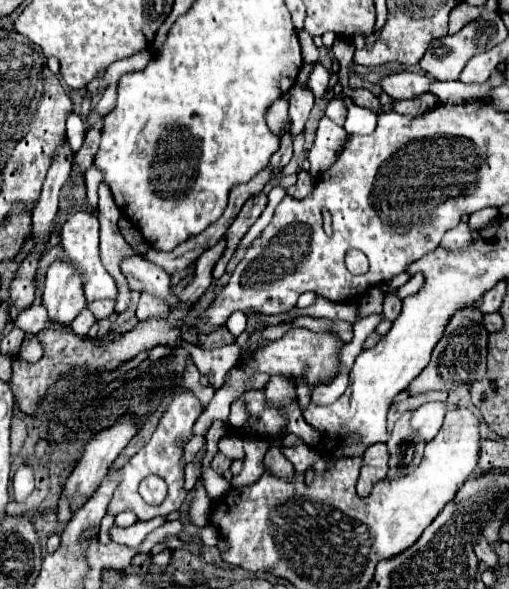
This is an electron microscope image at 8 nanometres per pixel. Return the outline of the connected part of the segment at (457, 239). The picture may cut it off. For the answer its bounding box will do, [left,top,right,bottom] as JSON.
[440,223,472,249]

